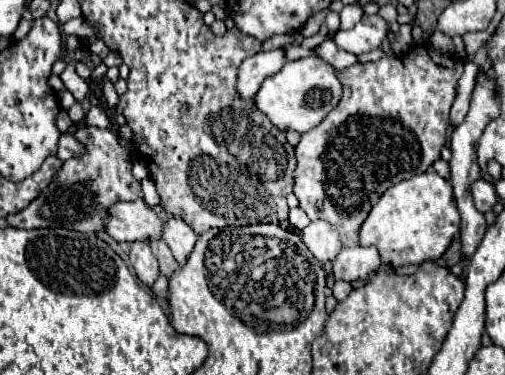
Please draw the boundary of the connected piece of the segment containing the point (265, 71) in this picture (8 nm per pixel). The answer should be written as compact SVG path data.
M273 49L273 51L259 51L251 57L247 57L241 67L239 67L239 77L237 77L237 91L245 99L253 99L261 87L261 83L281 71L281 67L287 63L285 51L283 49Z

